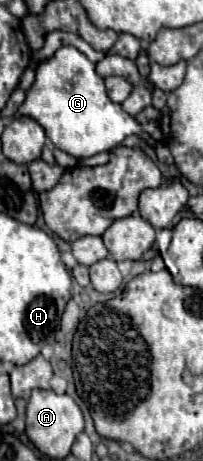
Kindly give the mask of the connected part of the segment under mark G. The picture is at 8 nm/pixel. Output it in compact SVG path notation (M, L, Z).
M62 46L52 58L42 60L36 66L34 84L26 90L26 98L20 106L20 114L34 118L54 142L56 148L68 152L70 156L82 160L100 152L108 152L130 134L143 132L161 141L164 136L158 123L151 121L138 124L130 114L114 104L104 88L104 80L96 74L94 62L86 58L76 46Z

